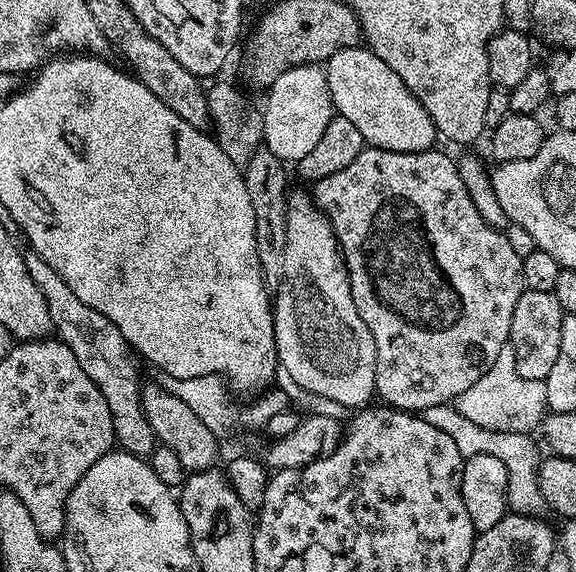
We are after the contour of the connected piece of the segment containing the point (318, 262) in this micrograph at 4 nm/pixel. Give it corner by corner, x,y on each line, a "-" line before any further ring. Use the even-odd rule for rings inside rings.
290,193
287,198
287,209
285,211
285,223
287,224
287,242
283,248
283,272
281,273
281,281
275,290
275,301
273,302
273,331
275,332
275,348
277,349
277,360
279,366
287,369
288,374
295,380
296,384
301,385
311,393
319,393
327,396
328,399
337,400
341,404
354,408
365,408
374,401
377,381
375,380
375,368
377,367
377,349
375,348
375,340
371,336
371,332
367,328
367,324
363,324
363,316
359,316
359,312
355,308
355,300
351,292
351,284
349,283
349,273
345,267
345,257
341,254
341,246
337,242
337,237
333,231
333,226
328,218
317,209
312,197
308,193
293,194

